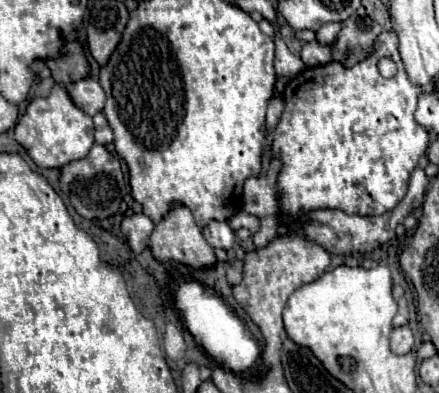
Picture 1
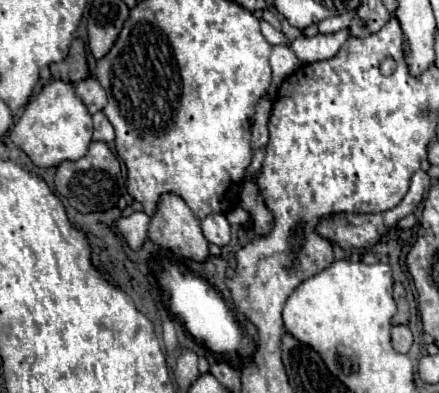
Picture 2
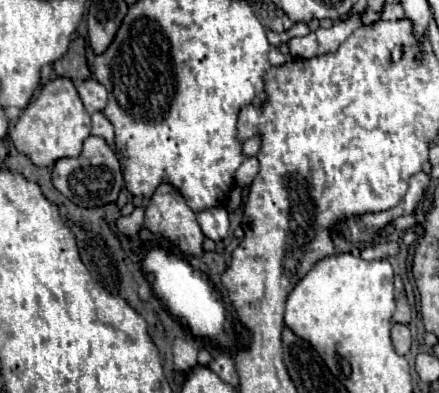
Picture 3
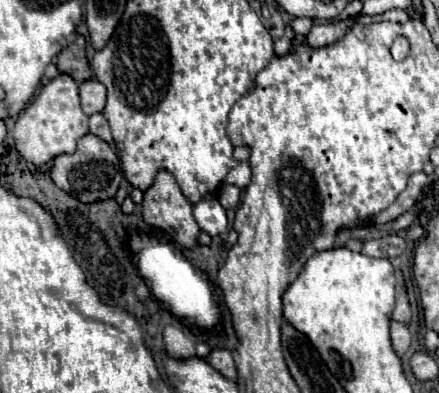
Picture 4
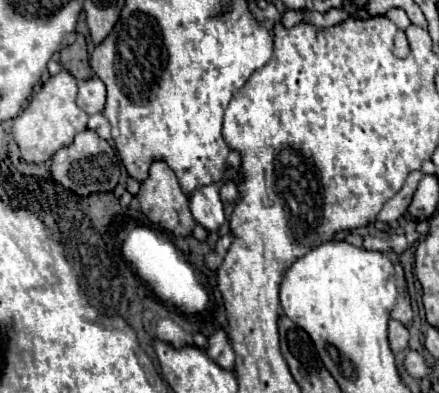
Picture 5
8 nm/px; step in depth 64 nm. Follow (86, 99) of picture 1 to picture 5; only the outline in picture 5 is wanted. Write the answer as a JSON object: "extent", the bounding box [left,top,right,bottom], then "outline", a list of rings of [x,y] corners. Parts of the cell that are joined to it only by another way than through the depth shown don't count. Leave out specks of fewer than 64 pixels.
{"extent":[76,78,106,114],"outline":[[[90,78],[90,80],[80,82],[76,104],[84,112],[88,112],[88,114],[102,112],[104,110],[104,104],[106,104],[106,88],[104,88],[104,82],[100,78]]]}

